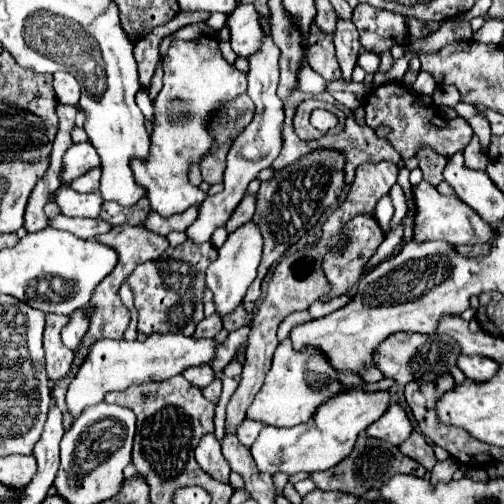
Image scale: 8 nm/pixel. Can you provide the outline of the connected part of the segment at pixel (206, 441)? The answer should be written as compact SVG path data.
M205 434L199 442L199 446L195 448L195 460L199 462L199 466L207 472L215 480L221 482L229 482L229 464L221 454L221 444L215 438L215 434Z

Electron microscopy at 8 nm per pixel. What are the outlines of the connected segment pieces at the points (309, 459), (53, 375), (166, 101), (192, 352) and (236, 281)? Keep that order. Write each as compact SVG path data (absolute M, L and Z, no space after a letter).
M347 388L347 392L321 404L315 416L307 424L299 424L295 428L263 426L259 438L251 446L251 456L259 472L267 472L267 474L277 474L277 472L311 474L319 470L329 470L353 450L359 432L363 432L367 426L379 420L387 410L387 406L389 406L387 392L365 392L361 388Z
M46 315L46 325L43 333L43 348L47 358L47 376L57 382L65 376L71 376L73 352L67 350L61 342L61 330L69 322L69 316Z
M211 34L195 40L175 40L163 58L165 84L153 100L153 132L151 150L145 160L131 160L137 184L145 188L151 208L161 216L171 216L205 200L205 192L191 186L187 172L191 164L199 164L201 156L213 148L209 120L221 110L223 102L235 100L247 92L247 78L229 64L219 50L219 40Z
M151 334L145 342L127 342L127 340L97 340L77 374L73 376L67 392L67 406L73 420L79 418L79 414L105 400L105 394L109 392L121 392L127 390L131 384L143 384L143 382L159 382L167 380L171 376L181 374L183 370L191 366L199 366L209 362L215 356L217 342L215 340L195 340L181 334Z
M247 222L245 226L237 228L233 234L229 234L227 242L219 248L219 258L207 268L207 286L213 292L213 302L215 302L215 312L223 318L231 314L245 298L245 292L249 284L257 276L257 266L261 262L261 232L253 222Z

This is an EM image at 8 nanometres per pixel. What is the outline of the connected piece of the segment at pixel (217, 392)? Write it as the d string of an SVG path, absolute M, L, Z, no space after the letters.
M215 378L215 380L213 380L213 384L205 386L205 388L203 388L203 394L205 394L205 398L207 398L207 400L217 402L217 400L219 400L219 396L221 396L221 378Z

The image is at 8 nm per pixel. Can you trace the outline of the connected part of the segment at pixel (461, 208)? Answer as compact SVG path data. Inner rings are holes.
M421 182L419 186L413 188L415 204L417 204L417 214L415 214L415 240L425 242L425 240L445 240L453 246L459 244L477 244L477 242L491 242L495 236L495 230L491 224L485 224L477 212L473 212L467 204L461 204L457 196L441 196L435 186L429 182Z

